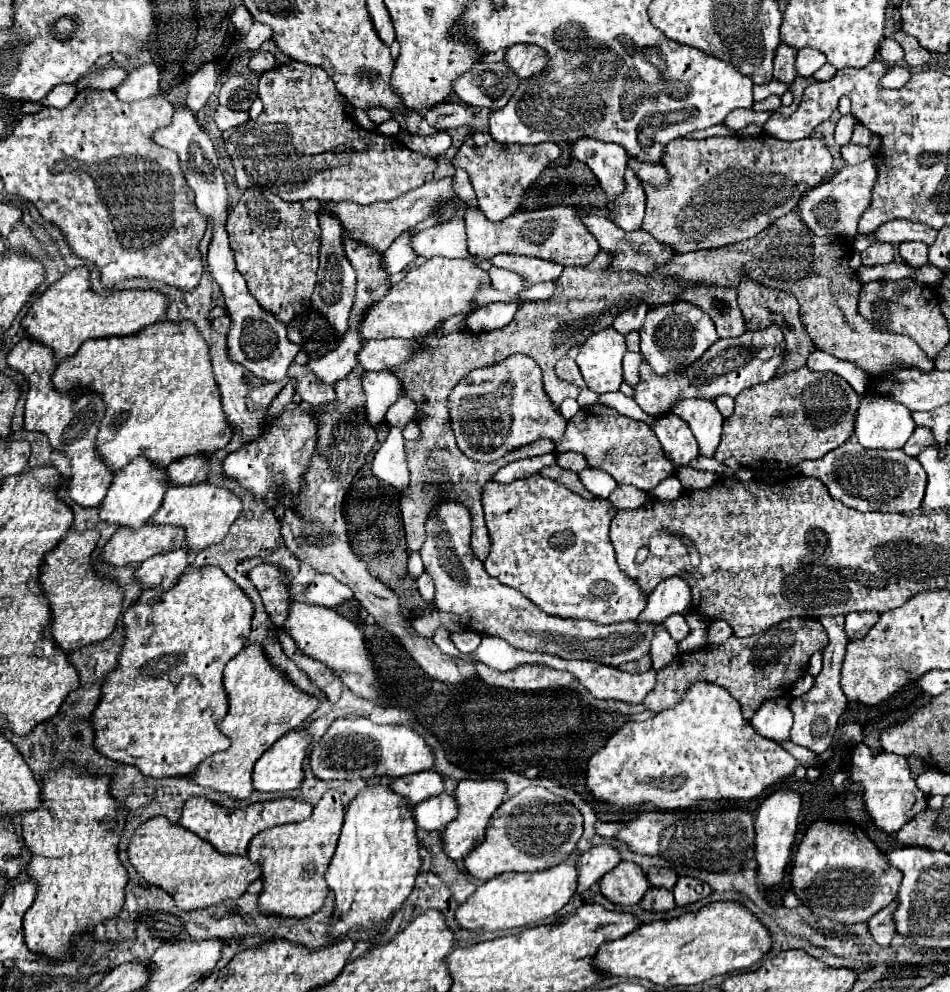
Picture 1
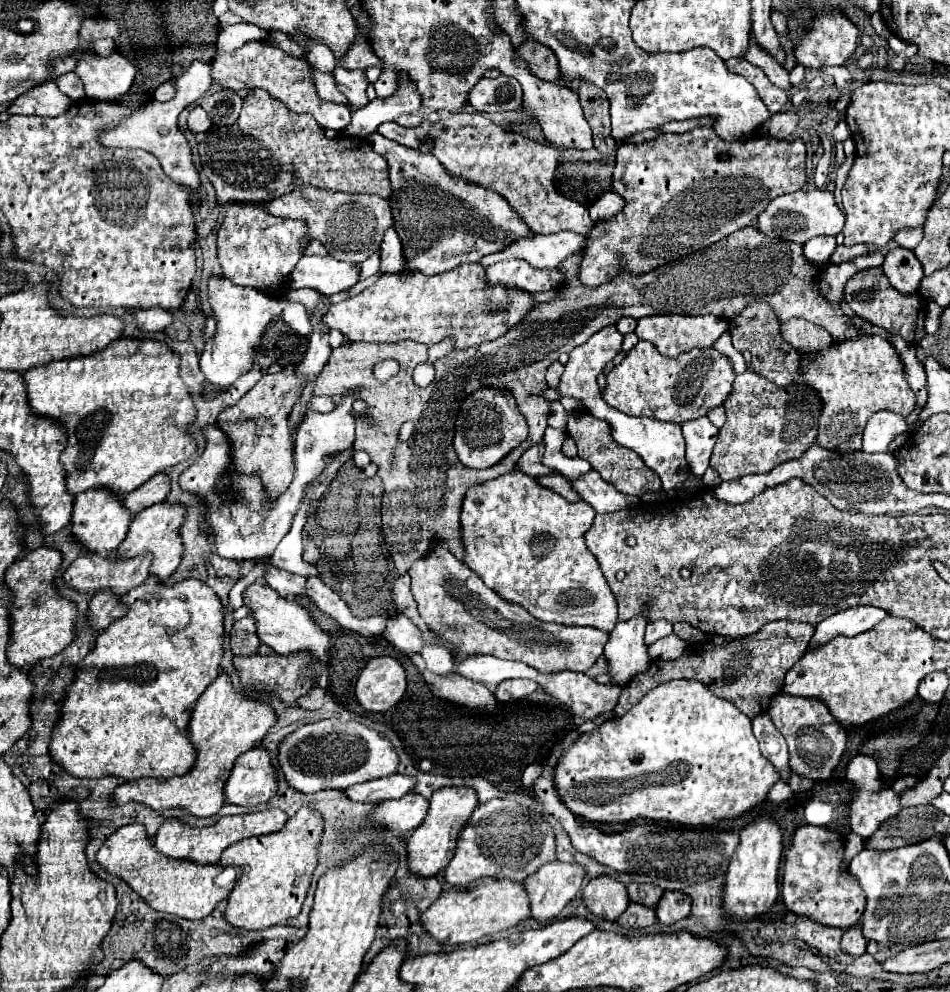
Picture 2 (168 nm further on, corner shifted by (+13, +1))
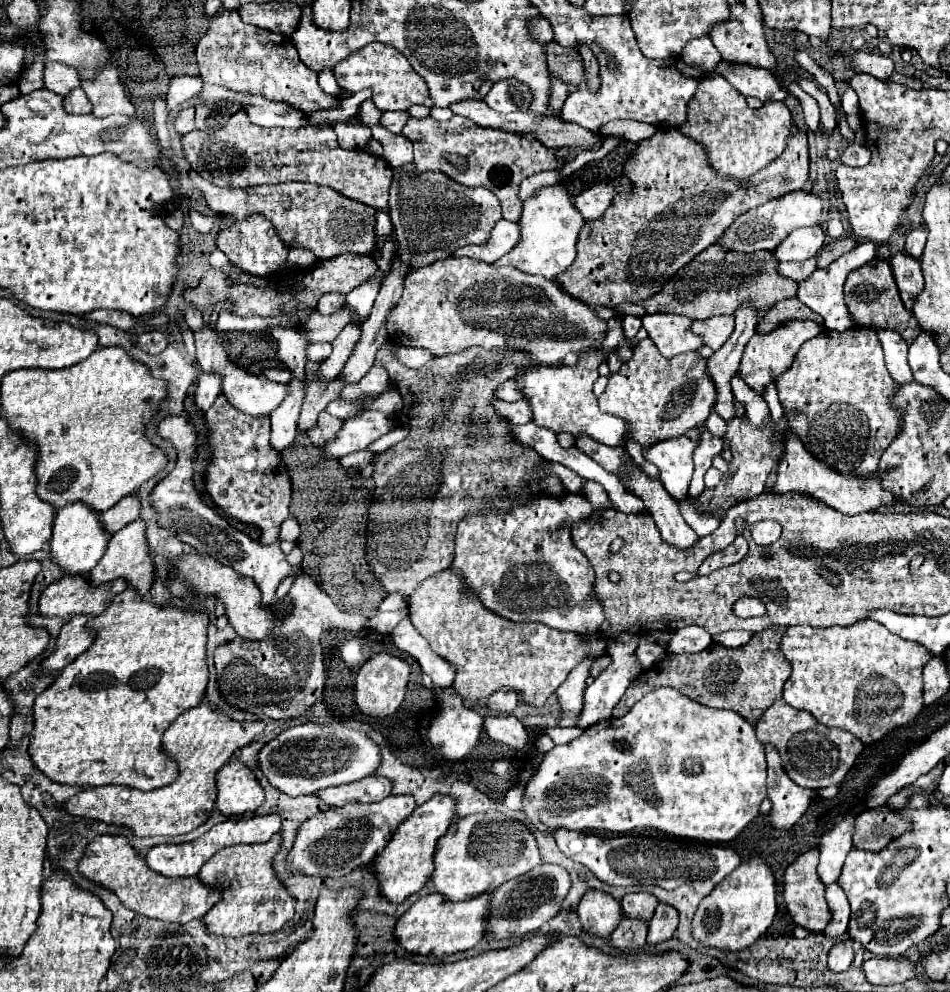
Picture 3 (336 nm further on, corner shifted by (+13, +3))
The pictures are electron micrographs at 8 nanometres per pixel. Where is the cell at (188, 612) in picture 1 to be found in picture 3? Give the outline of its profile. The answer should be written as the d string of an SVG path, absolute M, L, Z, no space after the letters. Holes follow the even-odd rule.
M132 587L114 597L102 615L88 621L96 629L92 647L66 665L34 703L34 731L28 749L34 765L56 783L82 787L126 785L150 791L172 783L178 777L178 761L164 751L162 735L186 709L204 699L208 615L206 609L184 611L174 605L148 603Z

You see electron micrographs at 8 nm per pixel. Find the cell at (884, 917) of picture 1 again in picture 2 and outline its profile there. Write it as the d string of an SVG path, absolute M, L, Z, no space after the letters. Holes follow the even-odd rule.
M850 927L850 929L846 929L846 933L842 935L842 941L840 941L840 949L842 949L844 953L848 953L850 957L864 955L864 951L866 951L866 939L862 937L860 927Z

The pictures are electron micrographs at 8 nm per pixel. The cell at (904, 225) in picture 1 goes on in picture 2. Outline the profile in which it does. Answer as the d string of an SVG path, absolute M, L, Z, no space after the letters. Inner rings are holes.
M902 229L894 237L894 241L904 249L914 249L920 243L920 239L922 239L922 229Z

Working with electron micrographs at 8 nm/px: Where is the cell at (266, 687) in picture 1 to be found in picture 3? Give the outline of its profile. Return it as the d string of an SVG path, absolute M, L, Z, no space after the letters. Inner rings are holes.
M210 701L184 711L164 733L164 749L178 759L180 775L170 785L154 791L140 791L121 786L88 787L74 795L68 813L90 817L106 823L126 825L136 837L148 835L180 835L200 827L212 813L216 803L216 773L238 751L264 731L264 721L236 721Z

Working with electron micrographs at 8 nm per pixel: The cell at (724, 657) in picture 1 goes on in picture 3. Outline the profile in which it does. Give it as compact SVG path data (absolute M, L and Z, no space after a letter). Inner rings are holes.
M770 625L768 629L762 629L754 633L754 637L744 645L736 649L722 647L718 643L712 643L708 649L692 655L666 655L662 661L654 663L650 669L642 671L626 689L622 695L622 701L614 707L614 717L622 717L630 711L630 707L640 701L646 693L652 689L670 685L678 687L678 691L686 693L694 701L700 701L710 707L720 709L734 709L736 713L742 713L752 725L758 723L762 713L782 697L784 681L790 675L790 663L786 661L780 641L786 635L788 627L782 625Z

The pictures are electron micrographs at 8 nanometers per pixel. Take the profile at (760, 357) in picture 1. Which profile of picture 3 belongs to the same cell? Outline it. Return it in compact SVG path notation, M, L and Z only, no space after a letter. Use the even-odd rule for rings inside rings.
M646 337L634 345L632 357L620 367L620 371L610 375L608 387L600 395L598 403L600 403L602 411L626 419L630 423L632 439L638 441L642 447L646 447L646 445L652 445L654 441L680 437L688 429L702 425L716 405L716 385L710 377L706 357L702 357L700 353L684 353L684 355L676 355L672 359L666 359L658 353L656 345Z

